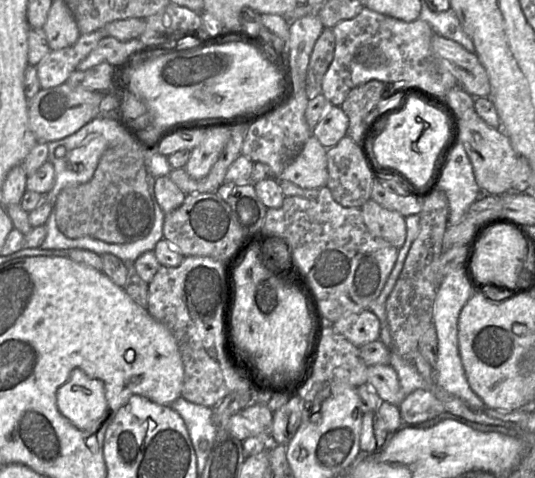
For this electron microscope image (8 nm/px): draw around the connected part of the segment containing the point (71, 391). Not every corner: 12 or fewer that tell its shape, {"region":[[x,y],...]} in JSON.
{"region":[[75,368],[58,388],[59,412],[90,429],[107,409],[104,384]]}

